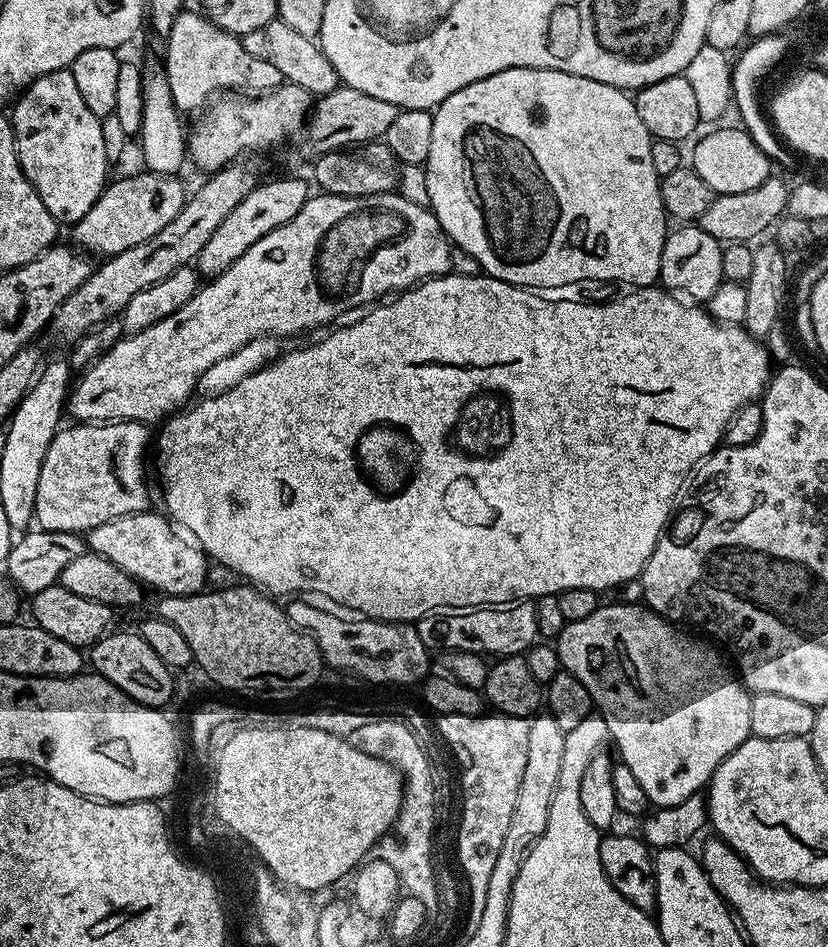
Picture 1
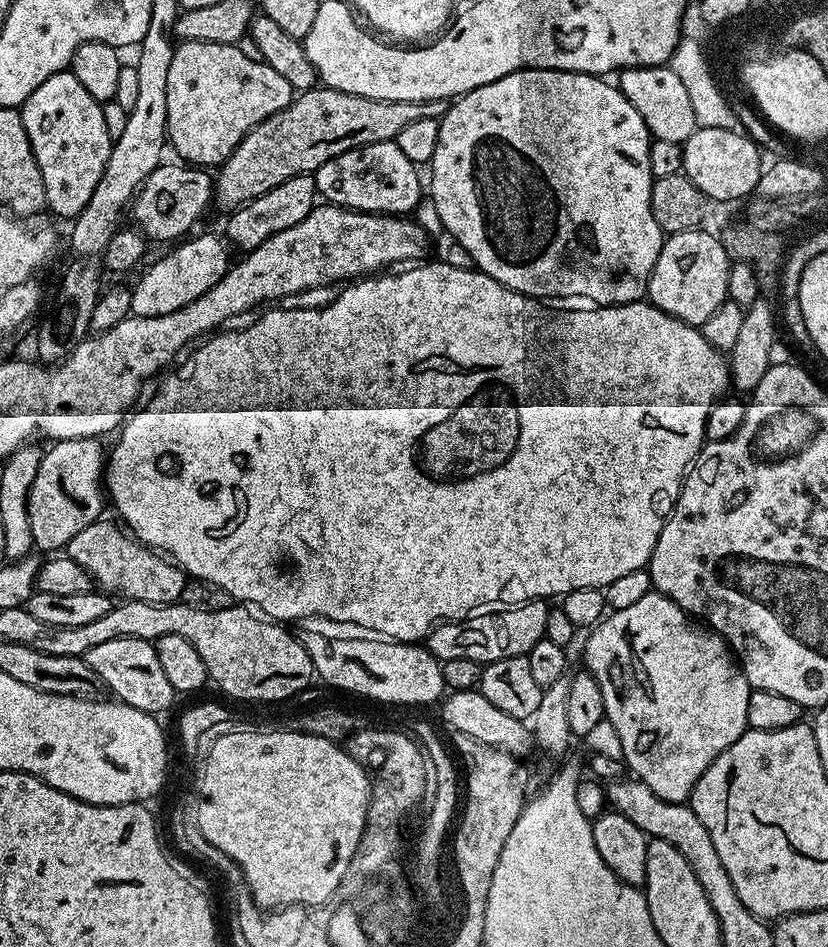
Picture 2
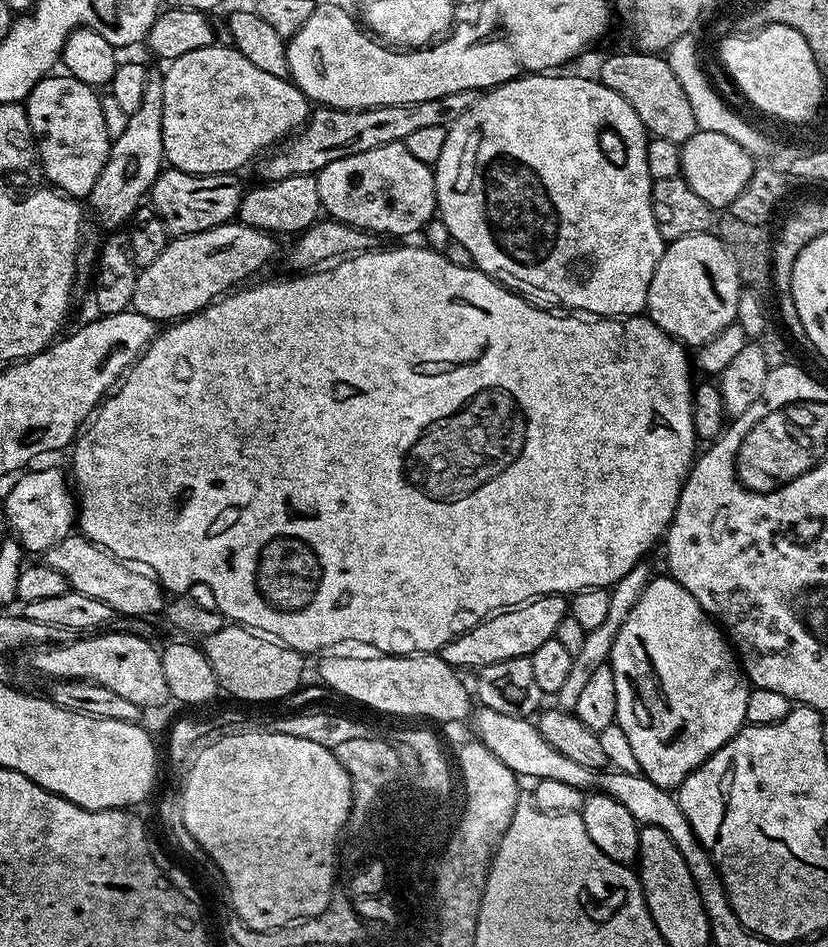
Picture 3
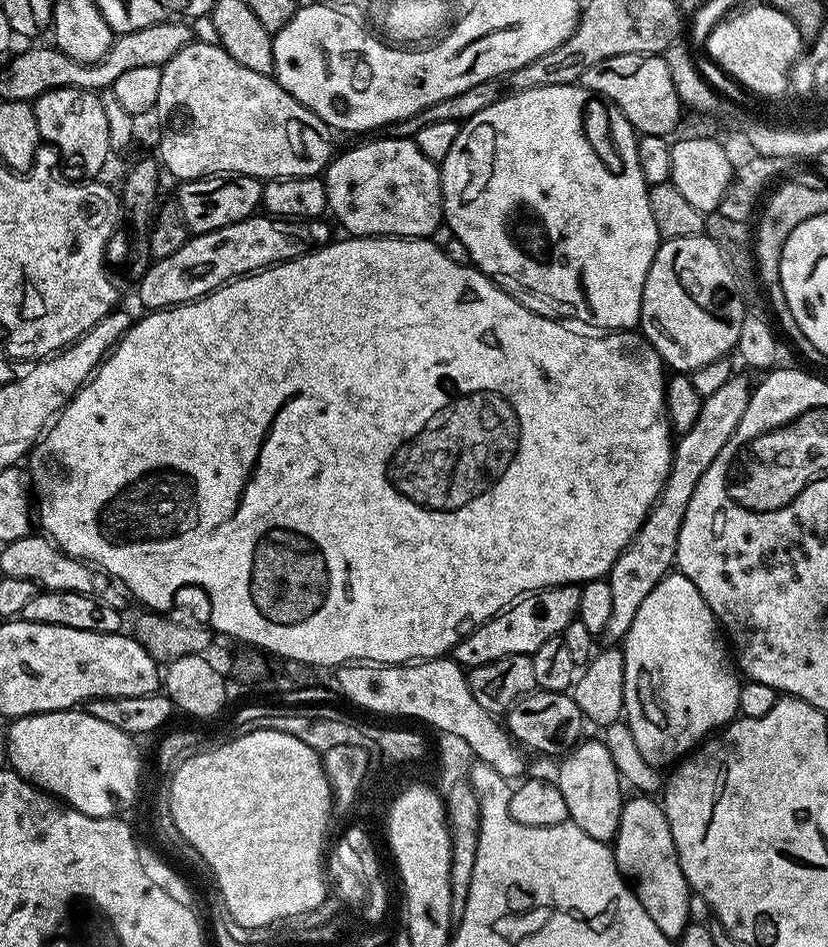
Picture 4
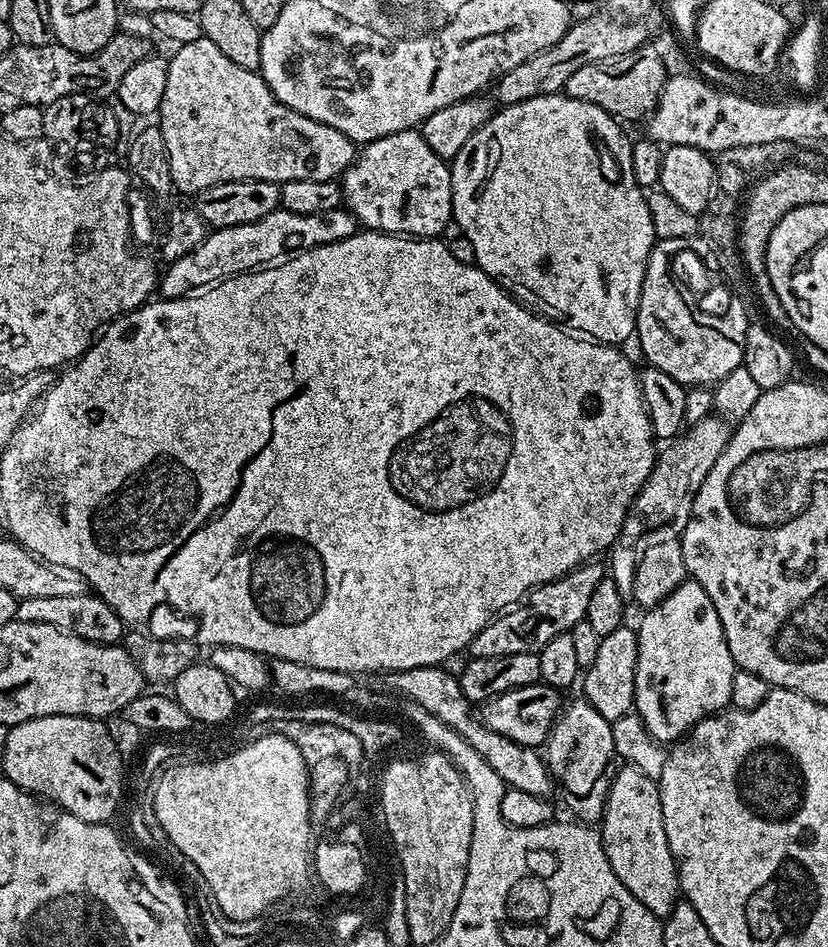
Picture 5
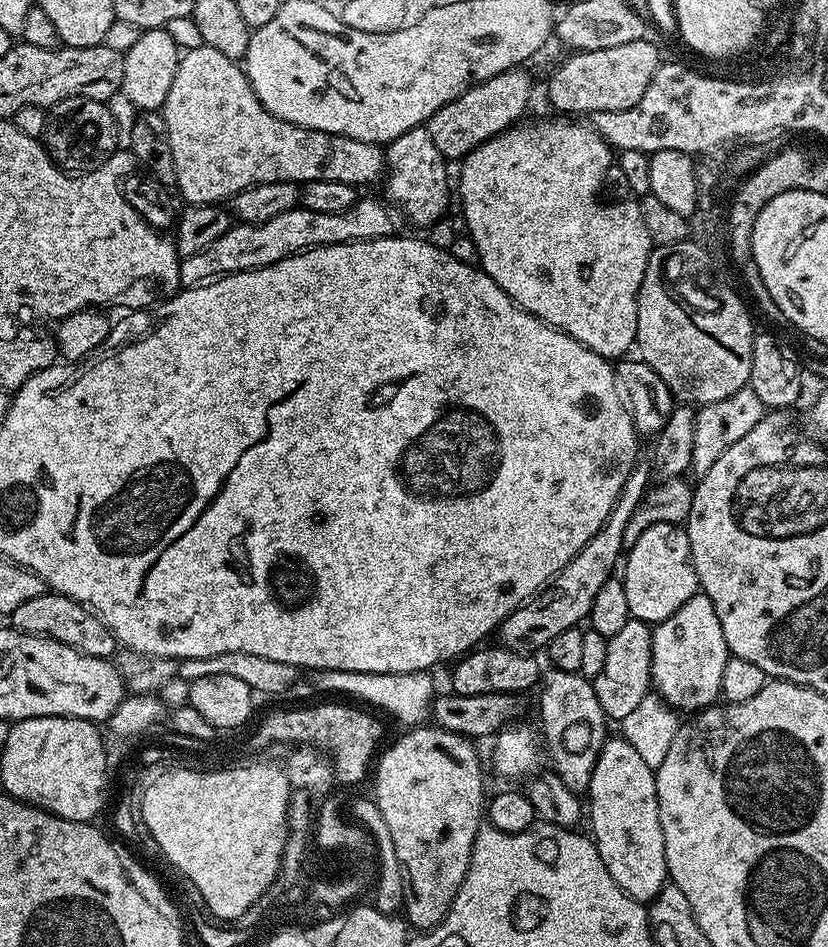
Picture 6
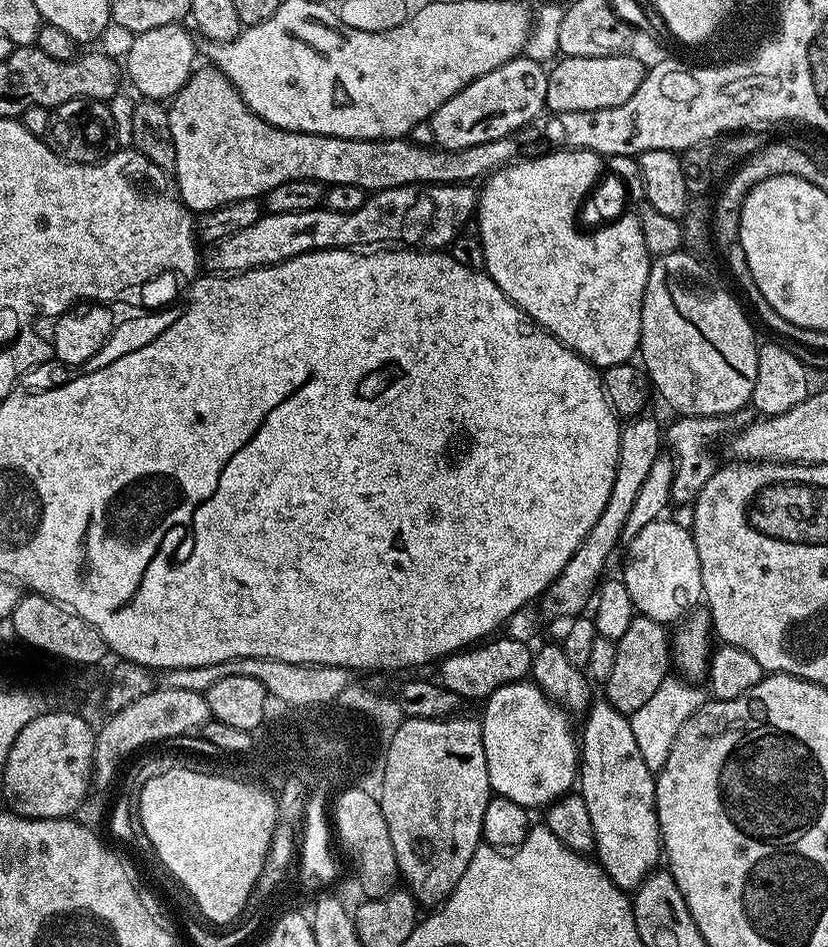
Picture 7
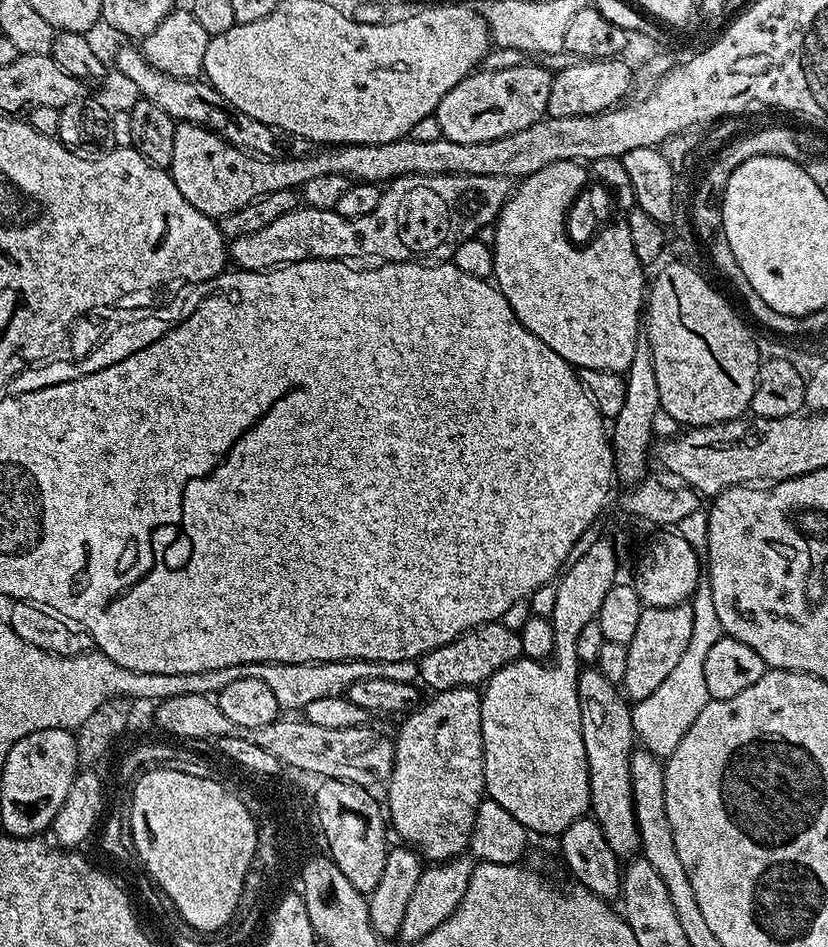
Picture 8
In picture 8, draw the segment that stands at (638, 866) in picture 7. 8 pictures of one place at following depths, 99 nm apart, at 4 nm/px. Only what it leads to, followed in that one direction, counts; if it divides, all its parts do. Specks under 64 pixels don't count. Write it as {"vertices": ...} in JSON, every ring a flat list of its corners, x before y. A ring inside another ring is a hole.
{"vertices":[[595,666,581,671,576,689,578,706,582,710,582,742,586,742,586,762,590,770,591,815,600,824,602,834,606,834,606,842,616,857,635,857,640,852,640,831,632,797,630,760,637,738,629,701,623,691]]}

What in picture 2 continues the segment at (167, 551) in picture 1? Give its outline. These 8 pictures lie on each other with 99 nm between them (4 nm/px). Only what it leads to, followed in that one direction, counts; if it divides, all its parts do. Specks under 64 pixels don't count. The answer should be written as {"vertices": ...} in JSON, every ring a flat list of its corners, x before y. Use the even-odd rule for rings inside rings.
{"vertices":[[101,518,78,530,78,534,70,538,66,549,67,556,78,562,78,566,82,566,86,574,90,574,92,581,109,594,138,602,177,603,186,581,184,569,167,555,140,543,115,519,112,520]]}

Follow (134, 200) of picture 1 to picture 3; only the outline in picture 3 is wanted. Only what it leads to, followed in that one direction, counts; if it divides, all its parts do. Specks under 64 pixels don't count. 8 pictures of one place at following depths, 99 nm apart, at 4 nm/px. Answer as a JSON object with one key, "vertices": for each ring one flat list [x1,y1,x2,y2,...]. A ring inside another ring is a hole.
{"vertices":[[170,166,161,171,148,196,152,200,153,211,163,218,169,235,189,236,227,224,239,213,240,200,246,191,245,185,240,185,240,178,230,172,190,174]]}

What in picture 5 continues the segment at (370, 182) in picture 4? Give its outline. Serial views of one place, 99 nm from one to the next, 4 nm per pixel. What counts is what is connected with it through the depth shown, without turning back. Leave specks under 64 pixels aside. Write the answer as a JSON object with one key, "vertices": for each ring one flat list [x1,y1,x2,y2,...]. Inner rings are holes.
{"vertices":[[419,129,369,141,340,180,345,207,369,231,433,239,452,222,453,182,449,163,431,149]]}

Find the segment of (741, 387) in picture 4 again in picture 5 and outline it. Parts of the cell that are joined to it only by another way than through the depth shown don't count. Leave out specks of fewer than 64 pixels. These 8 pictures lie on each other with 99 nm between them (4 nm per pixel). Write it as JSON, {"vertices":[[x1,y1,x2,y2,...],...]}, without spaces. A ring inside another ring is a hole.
{"vertices":[[719,414,704,416,671,441,665,447,668,448,665,452,663,449,657,455,651,474,634,498,622,522,622,530,606,556,606,572,614,586,618,586,618,594,625,598,632,595,637,559,642,551,640,540,647,541,652,536,651,532,663,533,663,528,684,529,686,522,692,517,694,498,702,482,706,482,706,474,710,474,714,462,718,462,718,454,722,454,722,450,727,446,729,435,728,420]]}

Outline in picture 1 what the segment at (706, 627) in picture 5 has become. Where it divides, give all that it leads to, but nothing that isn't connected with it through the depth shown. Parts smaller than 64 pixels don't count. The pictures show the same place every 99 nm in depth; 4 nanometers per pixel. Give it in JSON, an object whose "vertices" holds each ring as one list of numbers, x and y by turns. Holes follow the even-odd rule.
{"vertices":[[605,603,603,606,596,608,594,614,590,614,590,618,567,621,555,641,556,653,560,656,563,671,569,672,574,678,578,678,578,682,582,682,582,686,586,686,595,711,606,722,611,743,613,745,616,743,616,748,620,751,619,759,626,766,630,766,634,778,638,778,642,790,646,790,649,805,656,808,678,806,678,802,686,802,686,798,697,795,711,780,722,761,730,754,734,754,734,750,738,750,738,746,742,746,742,742,746,742,749,736,752,735,750,730,750,702,752,696,738,679,737,673,731,667,728,669,724,665,723,658,715,652,717,649,711,643,705,642,703,639,700,639,701,641,691,640,684,633,687,631,681,630,677,625,661,618,651,608,641,606,639,603,637,603,638,605,607,604]]}

